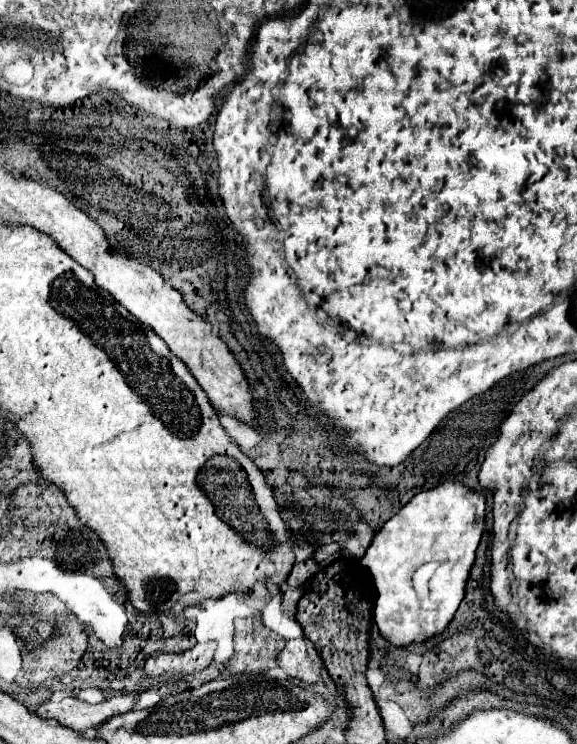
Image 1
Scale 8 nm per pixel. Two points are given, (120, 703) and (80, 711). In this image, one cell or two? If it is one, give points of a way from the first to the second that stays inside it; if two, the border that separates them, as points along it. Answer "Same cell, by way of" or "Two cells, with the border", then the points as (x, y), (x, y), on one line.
Same cell, by way of (100, 710)

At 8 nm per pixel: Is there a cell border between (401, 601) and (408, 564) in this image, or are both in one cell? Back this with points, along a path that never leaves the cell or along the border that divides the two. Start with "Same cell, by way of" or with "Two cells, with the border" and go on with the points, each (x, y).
Same cell, by way of (398, 583)

